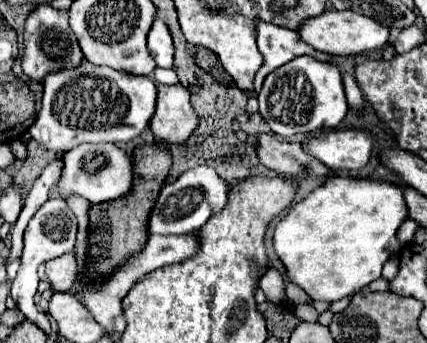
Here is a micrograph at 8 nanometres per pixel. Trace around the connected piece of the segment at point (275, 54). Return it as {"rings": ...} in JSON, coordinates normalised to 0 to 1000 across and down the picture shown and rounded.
{"rings":[[[600,55],[600,96],[604,96],[604,143],[618,160],[618,190],[600,213],[600,236],[595,236],[600,271],[614,259],[614,236],[632,207],[660,195],[665,184],[703,160],[726,160],[726,166],[740,166],[745,178],[778,172],[778,160],[759,160],[735,137],[726,137],[721,125],[712,125],[703,114],[703,96],[689,85],[670,85],[670,79]]]}

